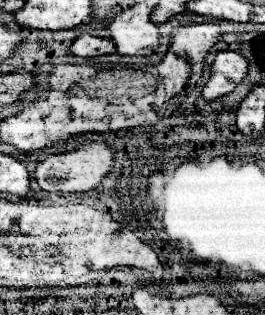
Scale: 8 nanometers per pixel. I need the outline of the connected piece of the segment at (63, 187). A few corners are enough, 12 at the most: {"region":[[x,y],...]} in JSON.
{"region":[[108,143],[50,155],[36,183],[54,193],[88,193],[114,167]]}

